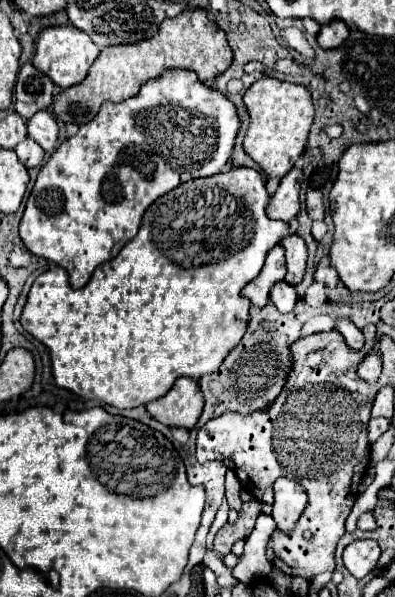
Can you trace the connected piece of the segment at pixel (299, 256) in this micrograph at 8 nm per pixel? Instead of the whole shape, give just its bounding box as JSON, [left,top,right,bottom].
[278,235,308,285]

